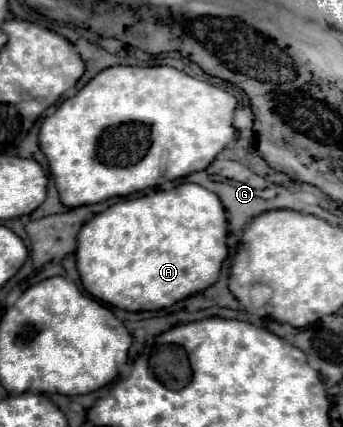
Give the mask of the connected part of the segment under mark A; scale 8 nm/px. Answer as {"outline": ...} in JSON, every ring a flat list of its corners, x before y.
{"outline":[[183,183,183,185,177,185,169,191,155,191,151,195,143,195,143,197,137,197,137,199,115,203,107,211,95,215,79,231,79,235,77,235,77,253,75,255,77,255,77,269,79,269,79,275,81,275,81,283,83,283,83,287,87,289,89,295,101,299,103,303,109,303,109,305,119,307,119,309,127,309,127,311,161,311,161,309,167,309,173,303,177,303,177,301,181,301,189,295,195,295,199,291,211,287,219,279,221,265,227,259,227,253,229,253,227,251,227,217,225,217,225,209,223,209,219,197,213,191,209,191,201,185]]}

